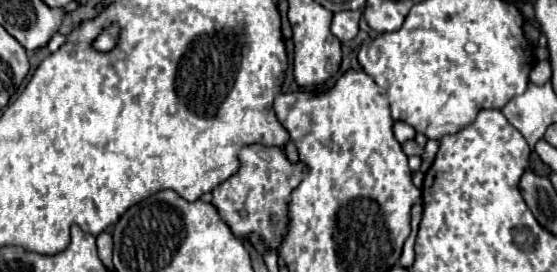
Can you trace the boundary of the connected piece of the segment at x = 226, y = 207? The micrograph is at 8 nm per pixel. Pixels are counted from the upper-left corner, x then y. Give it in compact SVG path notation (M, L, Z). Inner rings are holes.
M246 145L238 153L240 167L224 183L212 189L212 205L218 209L220 217L228 227L242 237L248 237L252 245L262 253L264 247L276 249L280 235L288 229L288 215L284 215L284 203L288 195L298 187L300 179L306 175L304 163L290 163L280 147L266 145Z

